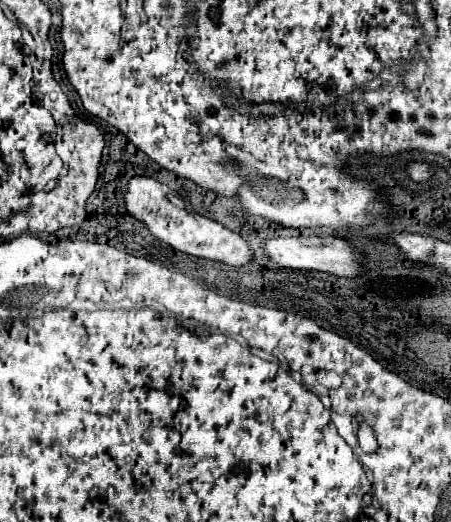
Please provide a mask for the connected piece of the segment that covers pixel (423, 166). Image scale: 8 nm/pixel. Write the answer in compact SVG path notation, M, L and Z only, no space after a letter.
M409 162L406 173L408 173L410 181L414 181L414 183L426 183L426 181L432 179L432 171L430 171L430 167L428 167L428 164L425 162Z

